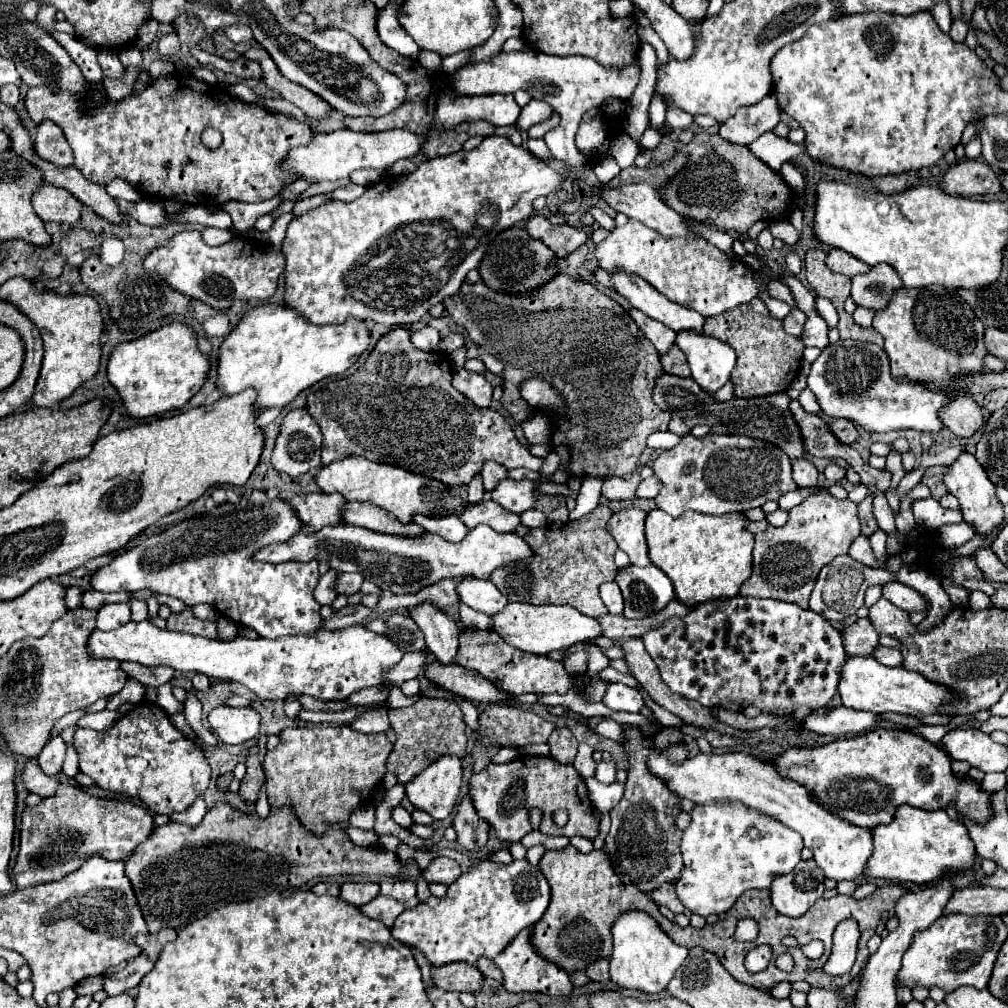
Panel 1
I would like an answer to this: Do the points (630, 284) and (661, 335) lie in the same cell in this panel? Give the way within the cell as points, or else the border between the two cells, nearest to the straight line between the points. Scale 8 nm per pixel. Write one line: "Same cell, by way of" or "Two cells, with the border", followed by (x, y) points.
Two cells, with the border (633, 308), (639, 309), (643, 314), (662, 322), (676, 333)

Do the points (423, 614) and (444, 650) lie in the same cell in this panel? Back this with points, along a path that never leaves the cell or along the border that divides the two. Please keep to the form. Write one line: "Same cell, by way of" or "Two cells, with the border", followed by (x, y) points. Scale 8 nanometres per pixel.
Same cell, by way of (442, 650)

